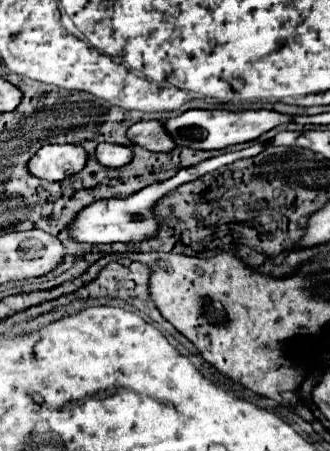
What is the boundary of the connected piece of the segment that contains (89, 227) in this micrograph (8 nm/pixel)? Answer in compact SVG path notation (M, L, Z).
M248 146L248 148L238 150L238 152L226 152L226 154L208 158L208 160L204 160L200 164L194 164L194 166L188 166L188 168L180 168L172 178L162 180L162 182L154 182L150 186L144 186L142 190L138 190L138 192L134 192L134 194L130 194L126 198L108 198L108 200L104 200L104 204L98 204L98 202L88 204L68 224L66 232L74 242L88 242L88 244L140 242L140 240L146 240L146 236L154 236L154 232L156 232L156 220L154 220L154 216L150 212L150 208L156 204L156 200L160 200L166 192L172 192L174 188L178 188L184 182L192 182L192 180L200 178L202 174L214 172L214 170L226 166L226 164L232 164L234 160L250 158L250 156L254 156L254 146Z

